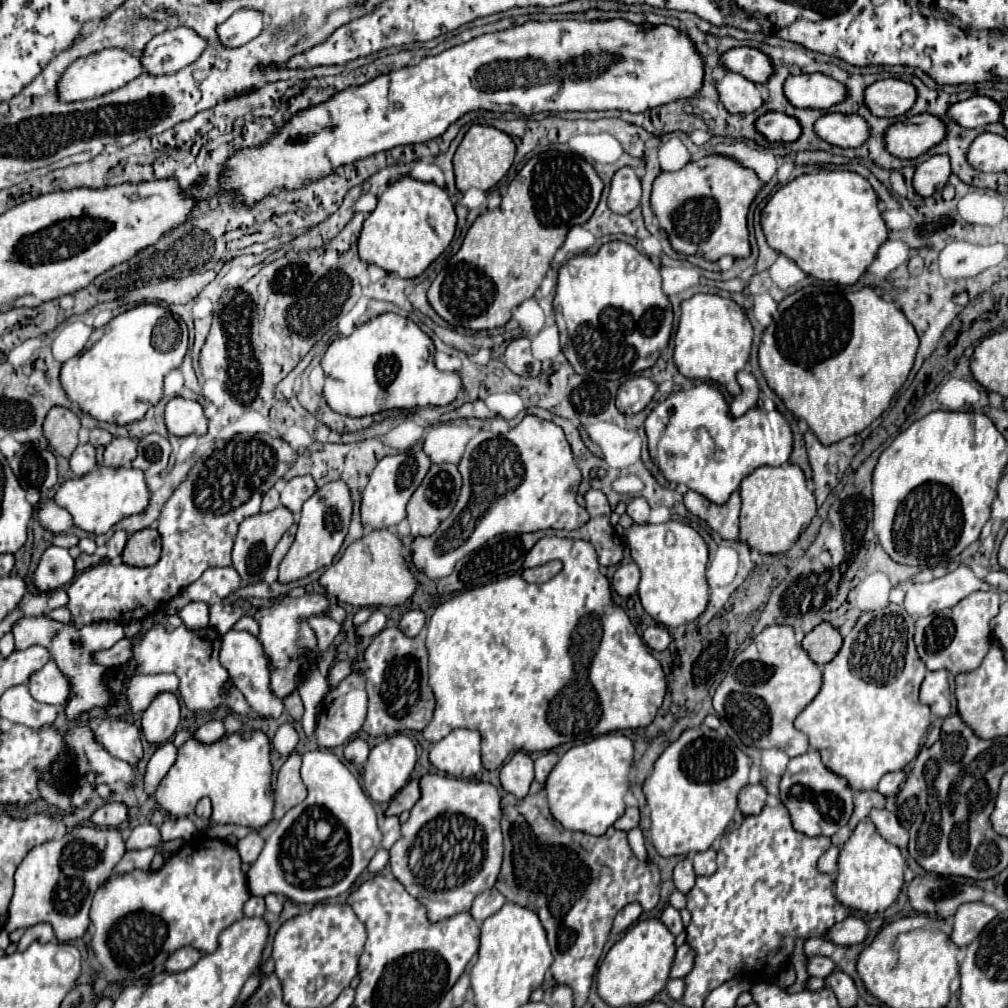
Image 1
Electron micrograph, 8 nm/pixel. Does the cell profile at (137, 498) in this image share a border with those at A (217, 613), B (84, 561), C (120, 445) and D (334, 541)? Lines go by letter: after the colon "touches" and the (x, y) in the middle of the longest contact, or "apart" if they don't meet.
A: apart
B: apart
C: touches (116, 467)
D: apart

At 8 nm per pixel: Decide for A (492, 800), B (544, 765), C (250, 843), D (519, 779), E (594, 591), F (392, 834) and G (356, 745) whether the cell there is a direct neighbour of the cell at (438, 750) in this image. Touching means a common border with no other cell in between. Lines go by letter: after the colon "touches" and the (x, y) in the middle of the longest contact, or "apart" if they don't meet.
A: touches (453, 776)
B: apart
C: apart
D: apart
E: touches (470, 729)
F: apart
G: apart

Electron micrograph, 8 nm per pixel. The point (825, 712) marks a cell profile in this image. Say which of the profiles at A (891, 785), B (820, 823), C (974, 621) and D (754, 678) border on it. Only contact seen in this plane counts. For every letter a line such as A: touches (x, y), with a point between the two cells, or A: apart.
A: touches (885, 774)
B: touches (832, 770)
C: touches (915, 647)
D: touches (805, 707)

